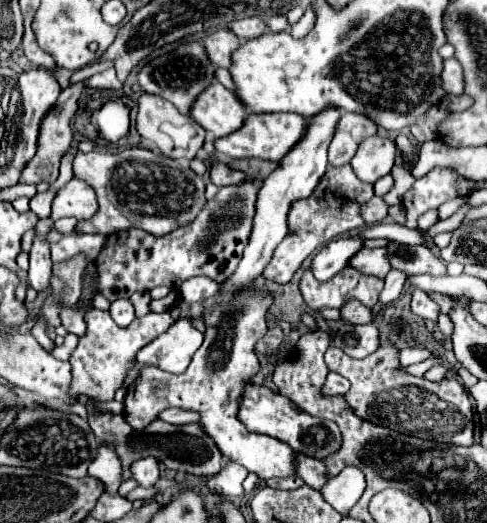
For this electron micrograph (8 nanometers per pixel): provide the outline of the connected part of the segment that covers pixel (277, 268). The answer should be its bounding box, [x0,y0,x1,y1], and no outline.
[263,165,373,283]

